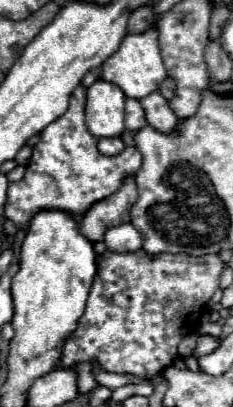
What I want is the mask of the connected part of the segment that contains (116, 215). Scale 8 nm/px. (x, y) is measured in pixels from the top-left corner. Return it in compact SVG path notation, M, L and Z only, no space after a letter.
M127 176L121 184L121 188L117 192L113 192L111 196L95 202L81 220L81 234L91 240L103 240L103 234L109 226L117 226L123 222L129 222L129 210L133 206L137 198L137 188L135 188L135 180L131 176Z

